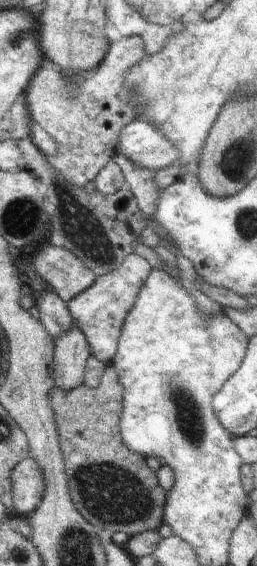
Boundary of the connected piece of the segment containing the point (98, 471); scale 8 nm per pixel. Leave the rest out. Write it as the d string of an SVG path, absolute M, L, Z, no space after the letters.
M112 364L106 366L101 383L96 388L82 384L68 392L56 388L51 391L51 405L59 428L70 498L84 520L107 536L115 532L132 536L158 530L163 524L166 506L166 492L157 481L155 472L149 469L146 458L132 452L121 437L119 418L123 411L123 392L122 383Z

